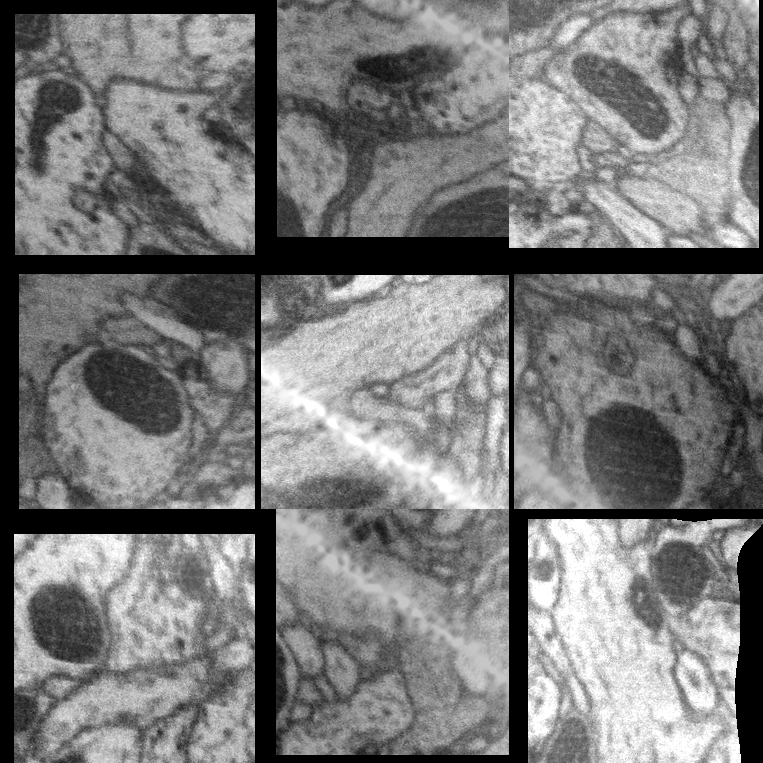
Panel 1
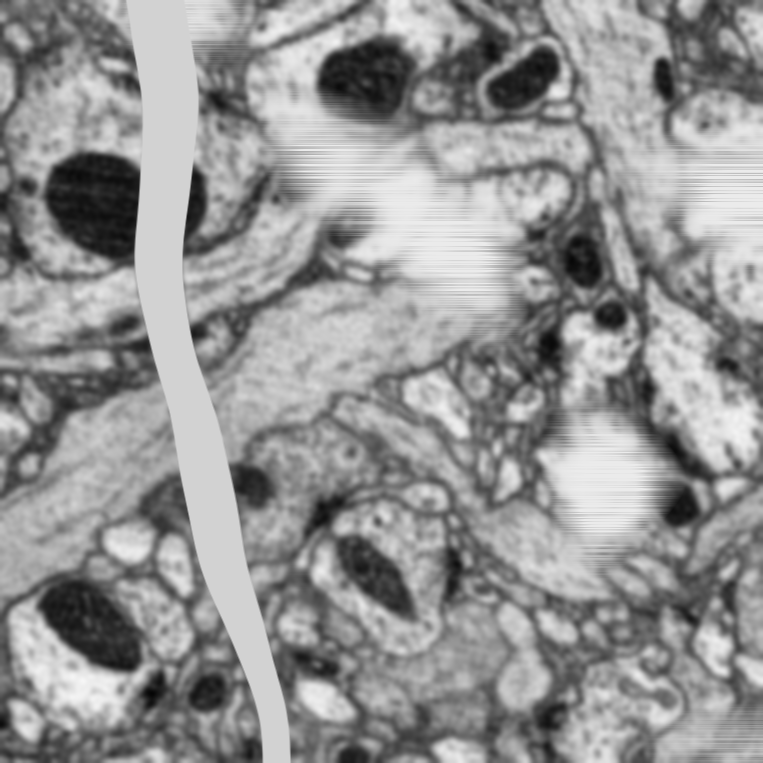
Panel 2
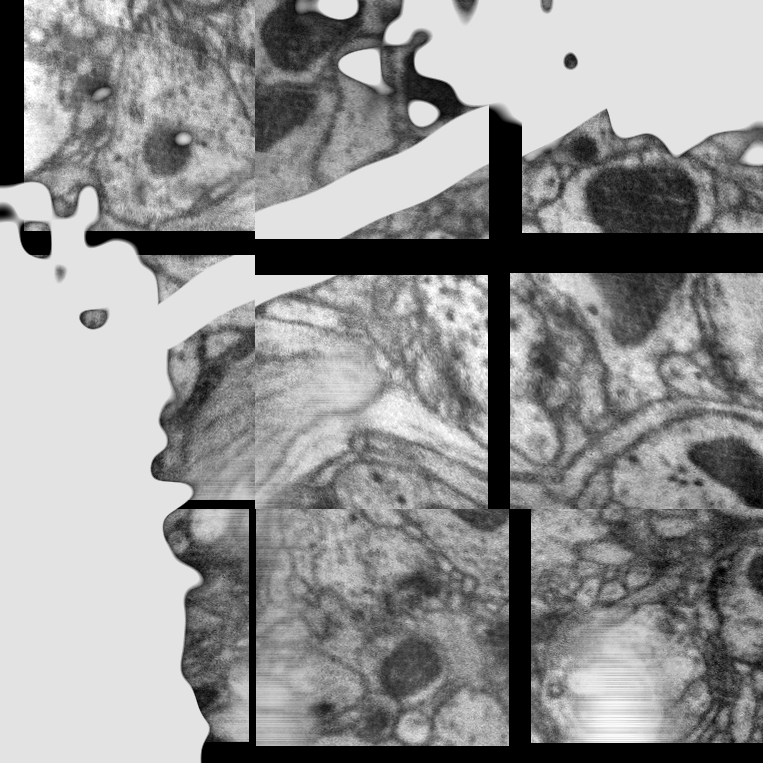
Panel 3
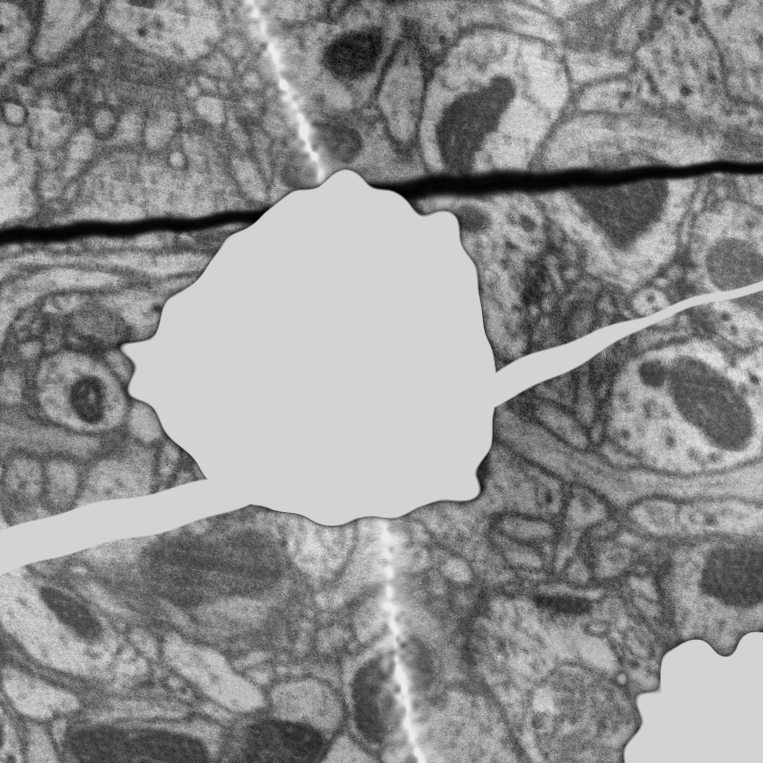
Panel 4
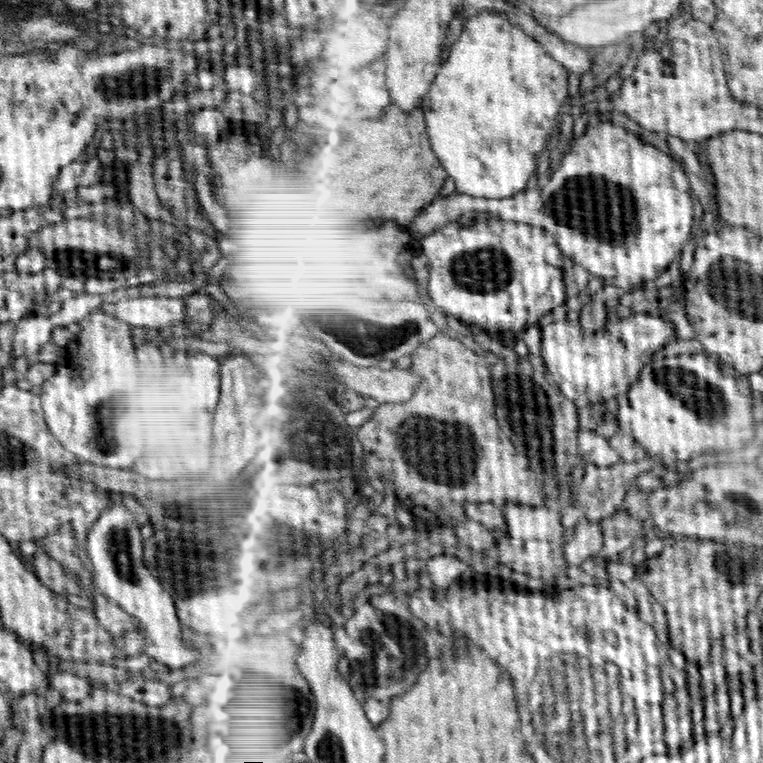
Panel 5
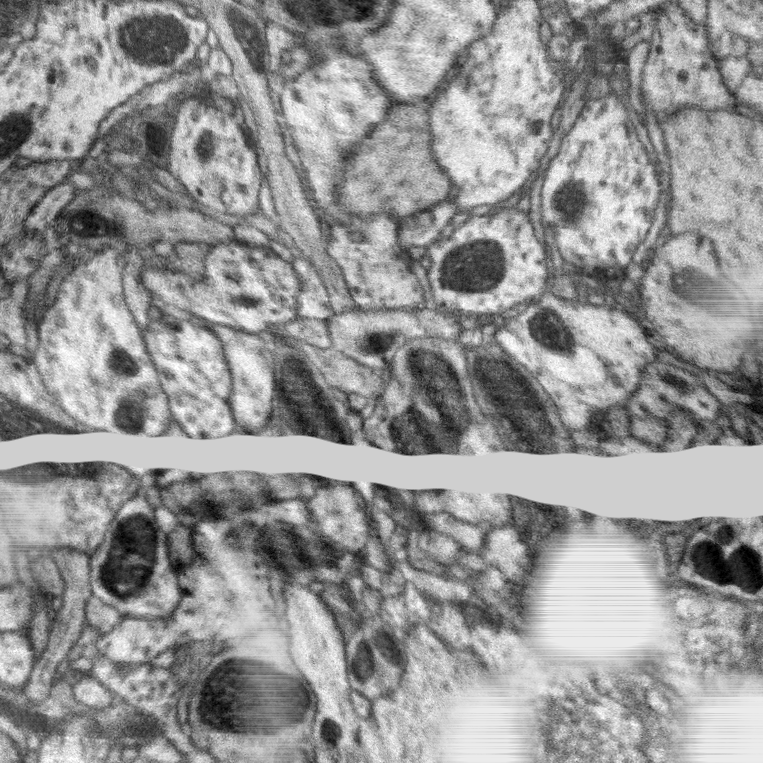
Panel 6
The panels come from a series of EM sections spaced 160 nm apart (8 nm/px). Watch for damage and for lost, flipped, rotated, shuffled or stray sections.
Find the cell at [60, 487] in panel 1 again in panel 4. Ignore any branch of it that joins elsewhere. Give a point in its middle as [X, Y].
[34, 699]

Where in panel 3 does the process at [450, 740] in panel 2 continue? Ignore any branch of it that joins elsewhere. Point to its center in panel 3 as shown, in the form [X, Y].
[412, 728]

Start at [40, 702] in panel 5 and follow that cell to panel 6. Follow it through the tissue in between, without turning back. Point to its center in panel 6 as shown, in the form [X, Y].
[65, 630]

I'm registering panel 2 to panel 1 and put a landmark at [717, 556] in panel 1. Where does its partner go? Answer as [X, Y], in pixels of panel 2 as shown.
[737, 44]

